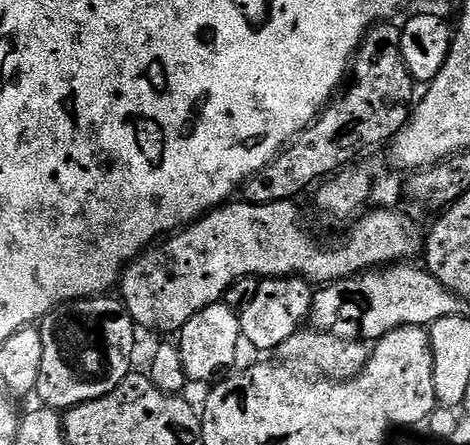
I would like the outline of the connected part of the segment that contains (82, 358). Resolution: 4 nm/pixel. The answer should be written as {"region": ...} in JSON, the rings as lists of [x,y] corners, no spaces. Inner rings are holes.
{"region":[[[110,295],[88,296],[53,308],[41,321],[41,374],[35,392],[48,408],[66,410],[109,394],[132,371],[131,355],[135,352],[137,325],[127,312],[122,299],[110,300]]]}

